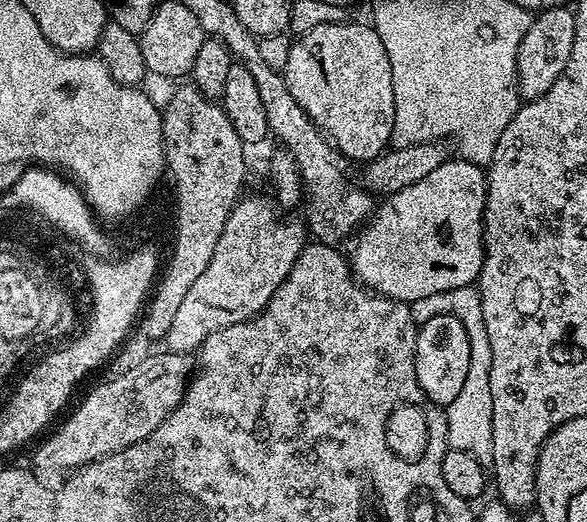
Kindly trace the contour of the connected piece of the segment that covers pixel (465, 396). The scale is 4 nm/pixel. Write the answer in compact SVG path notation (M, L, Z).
M477 285L451 286L445 290L432 290L428 296L409 303L415 322L421 324L432 320L432 316L456 316L468 332L468 377L460 388L460 396L445 407L448 424L449 449L468 452L483 464L489 463L492 450L492 344L488 340L488 328L484 324L484 308L480 304Z

